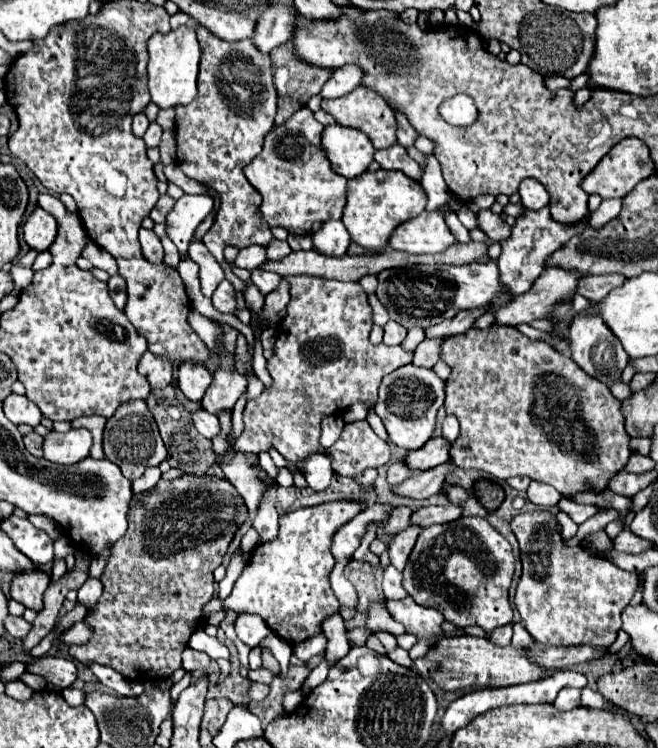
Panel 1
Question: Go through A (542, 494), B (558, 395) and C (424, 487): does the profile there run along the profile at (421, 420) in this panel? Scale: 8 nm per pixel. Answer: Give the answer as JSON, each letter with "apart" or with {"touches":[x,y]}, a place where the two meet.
{"A":"apart","B":{"touches":[444,393]},"C":"apart"}

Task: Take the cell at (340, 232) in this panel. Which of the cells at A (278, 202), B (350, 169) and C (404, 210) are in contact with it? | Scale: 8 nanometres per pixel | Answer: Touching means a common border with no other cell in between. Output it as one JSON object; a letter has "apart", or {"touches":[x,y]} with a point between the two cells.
{"A":{"touches":[330,220]},"B":"apart","C":{"touches":[346,228]}}

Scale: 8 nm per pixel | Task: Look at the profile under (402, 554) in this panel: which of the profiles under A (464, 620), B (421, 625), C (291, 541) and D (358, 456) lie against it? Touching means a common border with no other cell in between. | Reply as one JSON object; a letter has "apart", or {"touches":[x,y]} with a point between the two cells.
{"A":{"touches":[411,550]},"B":"apart","C":"apart","D":"apart"}

